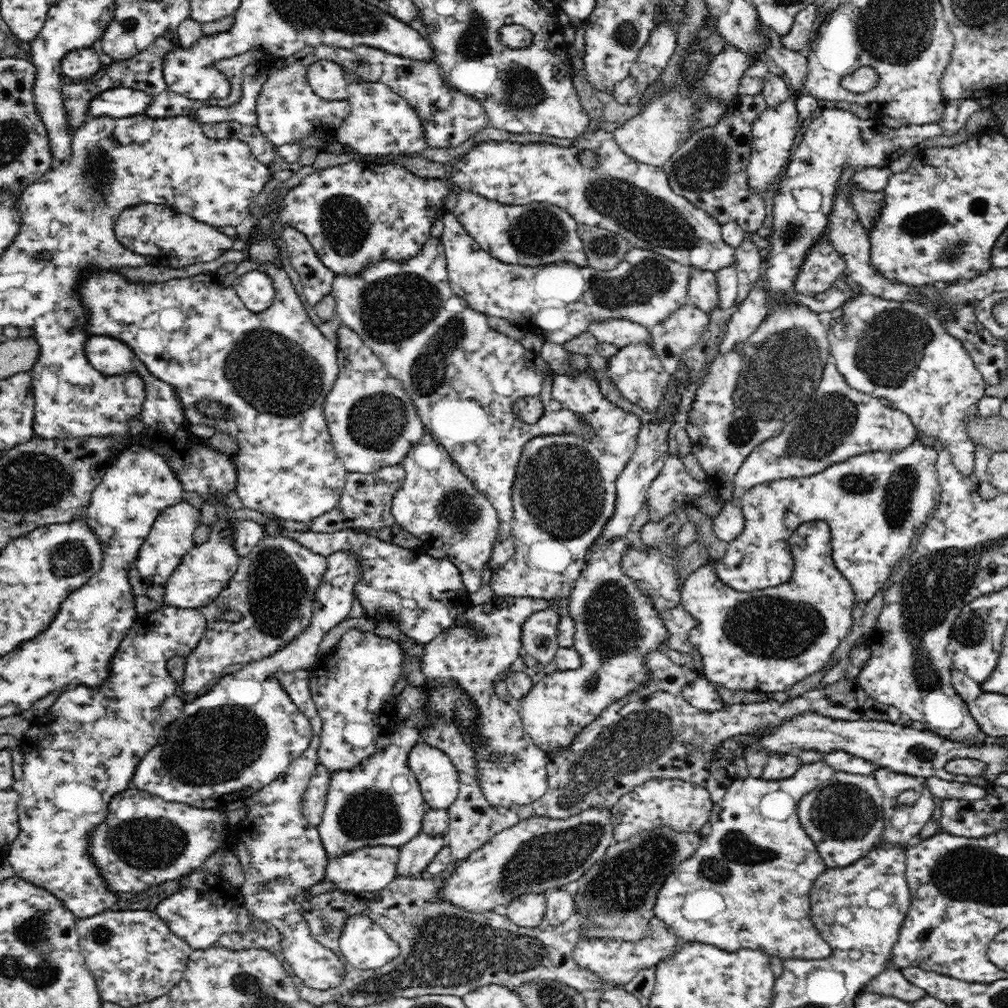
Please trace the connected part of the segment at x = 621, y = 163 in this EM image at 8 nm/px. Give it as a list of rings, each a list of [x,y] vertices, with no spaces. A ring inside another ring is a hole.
[[[602,129],[594,130],[592,132],[588,130],[588,132],[584,132],[580,137],[577,137],[576,140],[574,140],[574,143],[568,147],[546,144],[546,142],[526,142],[526,144],[520,144],[520,142],[497,143],[494,141],[488,141],[476,145],[465,155],[466,156],[464,156],[462,160],[456,162],[454,166],[449,168],[449,174],[452,178],[452,182],[454,182],[453,186],[456,187],[458,191],[476,192],[480,196],[486,197],[489,201],[501,201],[502,204],[522,206],[530,203],[550,203],[568,211],[570,216],[573,216],[574,220],[577,220],[580,224],[587,224],[591,227],[601,227],[617,233],[618,235],[622,235],[622,237],[628,241],[628,245],[632,246],[632,248],[650,249],[652,252],[657,252],[674,262],[678,262],[694,269],[705,269],[715,272],[721,268],[726,268],[735,264],[735,248],[726,244],[724,239],[722,239],[721,224],[706,211],[695,207],[687,198],[674,192],[673,189],[670,188],[668,177],[664,173],[662,167],[641,164],[638,161],[634,161],[634,158],[628,157],[628,155],[618,146],[618,143],[613,138],[613,134],[610,132],[606,132]],[[584,150],[592,150],[596,152],[599,164],[596,166],[586,166],[584,162],[581,161],[580,155]]]

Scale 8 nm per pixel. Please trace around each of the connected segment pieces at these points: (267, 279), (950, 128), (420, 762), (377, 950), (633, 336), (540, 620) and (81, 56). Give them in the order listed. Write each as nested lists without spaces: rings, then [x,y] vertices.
[[[252,269],[234,279],[234,290],[250,312],[264,312],[274,302],[274,281],[269,272]]]
[[[950,99],[947,102],[942,120],[937,124],[943,129],[944,136],[952,136],[962,128],[966,129],[967,120],[977,111],[984,110],[980,107],[980,100]]]
[[[420,742],[409,754],[409,767],[420,785],[426,807],[447,809],[457,799],[458,770],[446,753]]]
[[[364,914],[350,915],[345,920],[339,947],[347,962],[363,971],[380,968],[399,953],[389,933]]]
[[[621,318],[594,320],[588,326],[588,332],[595,336],[599,343],[616,344],[619,349],[626,344],[651,344],[652,340],[652,335],[645,326]]]
[[[547,609],[536,612],[523,624],[521,644],[527,654],[536,658],[539,666],[550,664],[559,650],[558,623],[562,614]]]
[[[93,47],[76,48],[72,52],[67,52],[60,62],[63,76],[69,76],[76,80],[90,78],[103,68],[104,65],[100,62]]]

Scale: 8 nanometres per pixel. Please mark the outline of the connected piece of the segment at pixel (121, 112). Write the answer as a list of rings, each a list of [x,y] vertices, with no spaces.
[[[119,86],[111,88],[110,90],[101,92],[101,95],[98,96],[96,100],[90,102],[89,119],[95,117],[113,117],[116,119],[130,116],[141,116],[144,112],[146,112],[146,108],[150,106],[152,97],[153,96],[150,96],[140,90],[120,88]]]

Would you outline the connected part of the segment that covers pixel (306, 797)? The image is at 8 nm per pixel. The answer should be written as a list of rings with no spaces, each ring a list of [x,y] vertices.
[[[319,764],[309,785],[302,794],[302,810],[306,820],[318,827],[325,809],[332,771]]]

